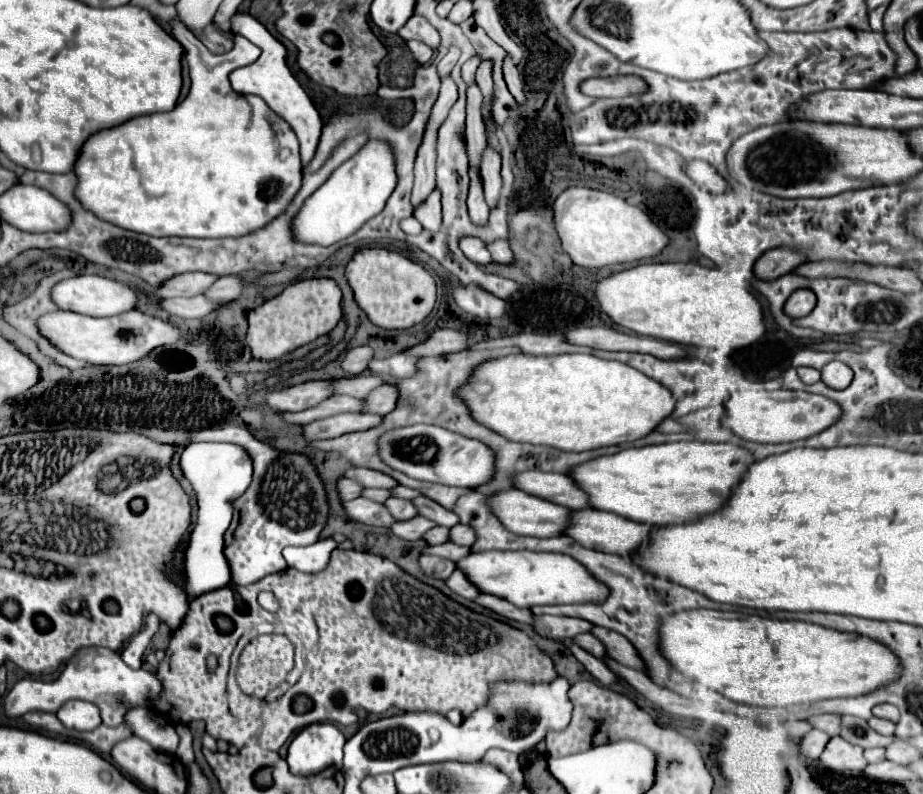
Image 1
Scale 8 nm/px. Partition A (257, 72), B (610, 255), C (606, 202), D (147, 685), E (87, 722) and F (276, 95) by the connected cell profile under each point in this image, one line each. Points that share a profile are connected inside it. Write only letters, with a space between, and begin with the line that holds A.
A F
B C
D
E

